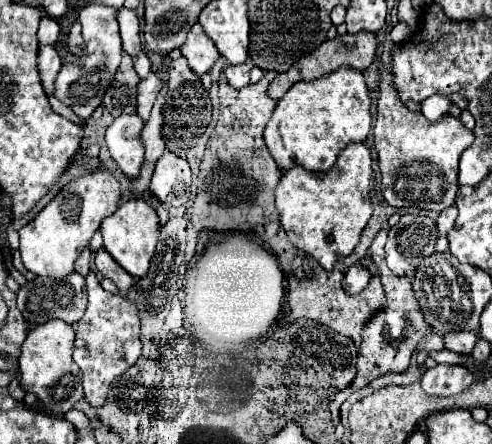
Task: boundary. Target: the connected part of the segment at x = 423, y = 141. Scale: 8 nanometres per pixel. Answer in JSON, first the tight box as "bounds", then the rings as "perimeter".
{"bounds":[375,63,473,213],"perimeter":[[[379,63],[379,101],[377,101],[377,123],[375,131],[375,149],[379,159],[379,169],[383,177],[383,195],[385,201],[393,207],[415,207],[423,211],[441,213],[451,207],[457,197],[457,167],[461,151],[473,143],[473,131],[467,129],[459,119],[447,115],[437,123],[427,121],[421,113],[409,111],[395,87],[393,75],[383,69]]]}

